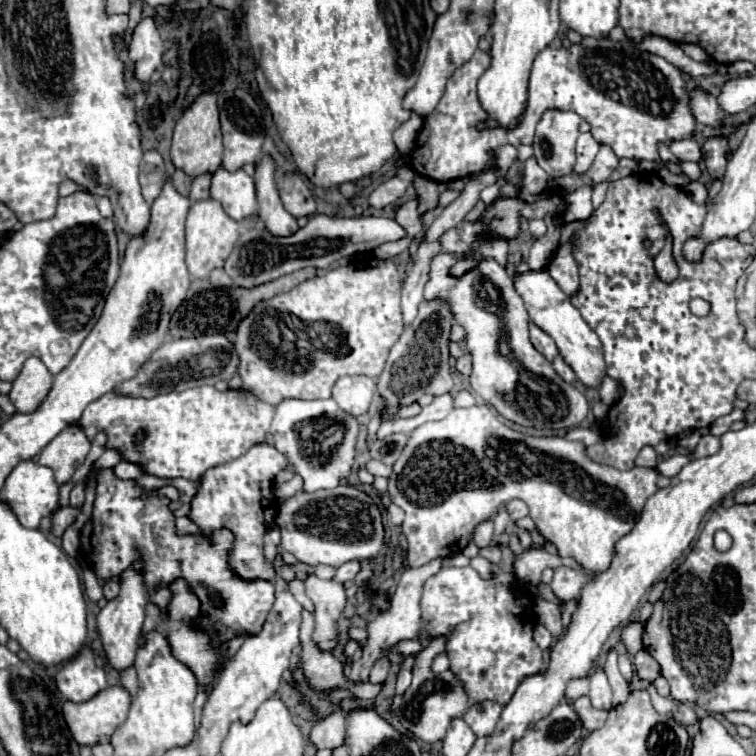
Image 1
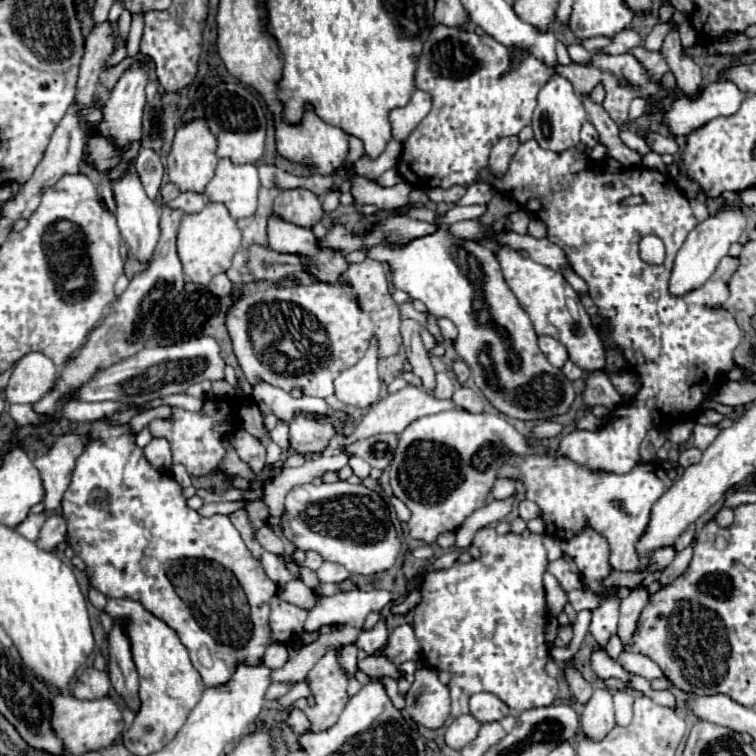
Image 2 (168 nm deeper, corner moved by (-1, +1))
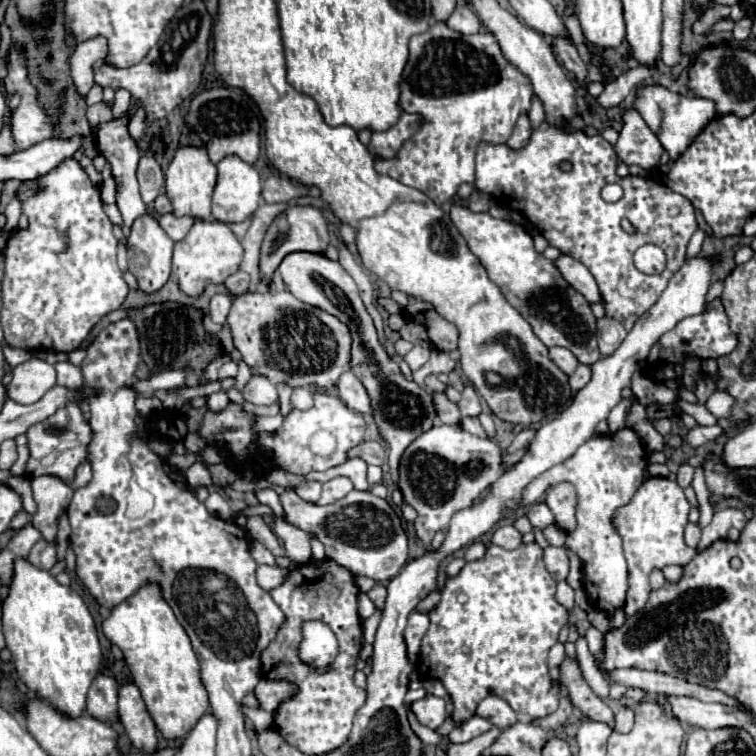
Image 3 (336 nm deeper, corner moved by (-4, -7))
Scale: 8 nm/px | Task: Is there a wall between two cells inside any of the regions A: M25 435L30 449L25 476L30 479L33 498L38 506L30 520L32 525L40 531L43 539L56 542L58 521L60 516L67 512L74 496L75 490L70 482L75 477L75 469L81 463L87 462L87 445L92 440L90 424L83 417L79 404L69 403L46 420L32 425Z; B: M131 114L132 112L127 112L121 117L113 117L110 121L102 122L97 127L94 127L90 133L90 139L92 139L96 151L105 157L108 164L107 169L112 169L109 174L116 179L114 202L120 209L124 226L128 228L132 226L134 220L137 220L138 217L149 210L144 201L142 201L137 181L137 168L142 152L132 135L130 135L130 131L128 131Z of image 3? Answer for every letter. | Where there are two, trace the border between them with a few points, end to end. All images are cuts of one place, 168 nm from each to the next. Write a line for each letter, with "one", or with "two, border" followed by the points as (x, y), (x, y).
A: two, border (30, 479), (42, 474), (53, 474), (69, 483)
B: one

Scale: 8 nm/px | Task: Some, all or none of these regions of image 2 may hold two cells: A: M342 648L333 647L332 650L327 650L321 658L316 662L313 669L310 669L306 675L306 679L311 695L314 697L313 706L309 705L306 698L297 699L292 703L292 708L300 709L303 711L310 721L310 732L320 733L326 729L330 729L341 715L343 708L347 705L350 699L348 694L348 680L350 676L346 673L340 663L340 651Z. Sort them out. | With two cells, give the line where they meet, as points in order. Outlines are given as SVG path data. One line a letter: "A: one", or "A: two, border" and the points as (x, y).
A: one

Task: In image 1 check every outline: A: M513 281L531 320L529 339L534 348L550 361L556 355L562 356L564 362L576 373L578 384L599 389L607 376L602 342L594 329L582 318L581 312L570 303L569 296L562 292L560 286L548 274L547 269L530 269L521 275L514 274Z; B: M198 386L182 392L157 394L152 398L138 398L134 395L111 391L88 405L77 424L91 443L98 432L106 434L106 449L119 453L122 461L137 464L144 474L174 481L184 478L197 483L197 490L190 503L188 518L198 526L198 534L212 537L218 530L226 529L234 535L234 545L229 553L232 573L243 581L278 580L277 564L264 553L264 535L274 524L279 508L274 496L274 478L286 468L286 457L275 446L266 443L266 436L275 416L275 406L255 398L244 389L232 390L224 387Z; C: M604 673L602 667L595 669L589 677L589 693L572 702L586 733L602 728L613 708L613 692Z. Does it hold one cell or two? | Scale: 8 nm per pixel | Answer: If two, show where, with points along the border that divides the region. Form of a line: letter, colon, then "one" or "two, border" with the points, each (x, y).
A: two, border (531, 322), (535, 323), (549, 335), (559, 354)
B: two, border (266, 444), (257, 444), (228, 461), (209, 467), (198, 478), (198, 483)
C: two, border (587, 694), (590, 701), (596, 707), (608, 709)

